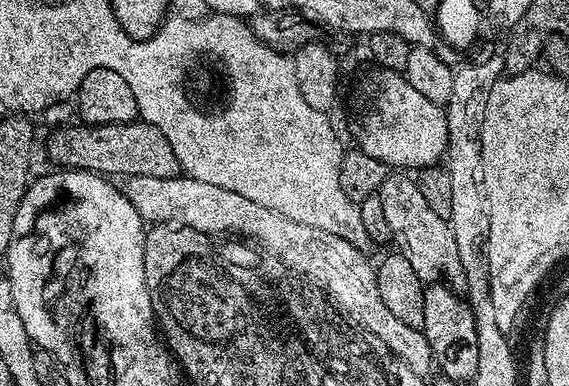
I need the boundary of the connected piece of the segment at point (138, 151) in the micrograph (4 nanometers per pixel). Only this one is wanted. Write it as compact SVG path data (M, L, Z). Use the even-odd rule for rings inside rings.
M111 121L109 125L64 125L48 137L48 157L53 166L65 169L85 169L109 179L127 179L150 175L154 179L181 176L178 155L166 140L166 135L150 123L141 121Z

